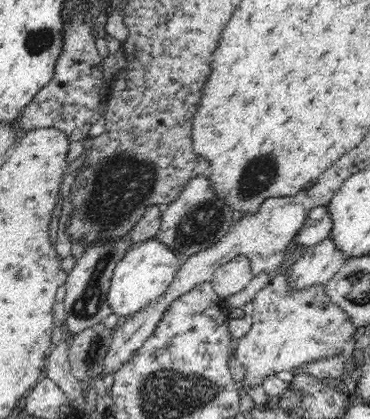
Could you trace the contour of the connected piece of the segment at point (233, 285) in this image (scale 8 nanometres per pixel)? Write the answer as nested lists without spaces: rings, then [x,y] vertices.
[[[239,254],[222,266],[219,266],[212,275],[211,283],[214,291],[223,299],[231,294],[242,292],[253,278],[250,259]]]

